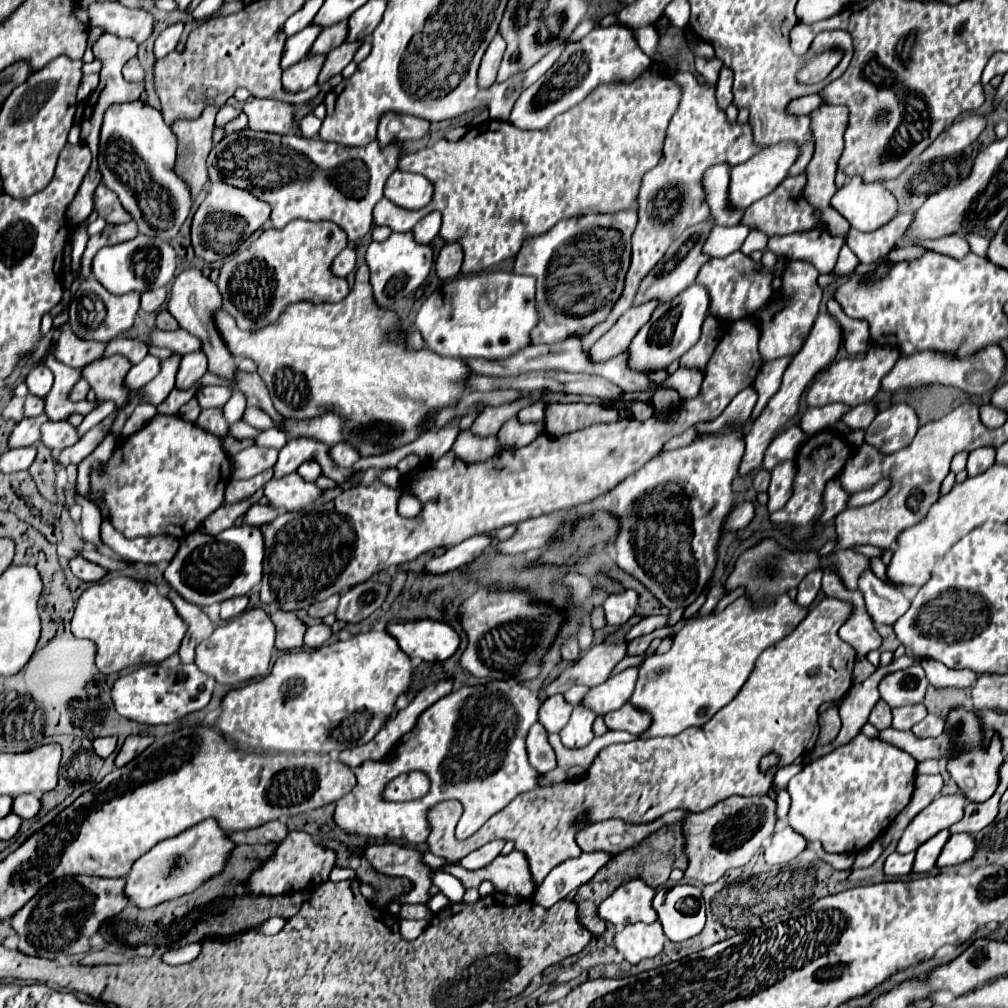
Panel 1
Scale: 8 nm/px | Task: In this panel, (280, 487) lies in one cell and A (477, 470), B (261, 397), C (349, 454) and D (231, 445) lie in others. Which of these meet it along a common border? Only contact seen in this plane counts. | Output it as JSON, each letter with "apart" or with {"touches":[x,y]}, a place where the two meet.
{"A":{"touches":[297,511]},"B":"apart","C":"apart","D":"apart"}

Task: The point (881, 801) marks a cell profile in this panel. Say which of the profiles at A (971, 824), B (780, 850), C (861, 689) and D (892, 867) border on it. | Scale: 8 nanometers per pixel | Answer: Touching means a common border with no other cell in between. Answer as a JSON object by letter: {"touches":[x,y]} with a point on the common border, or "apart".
{"A":"apart","B":{"touches":[798,832]},"C":{"touches":[847,742]},"D":"apart"}

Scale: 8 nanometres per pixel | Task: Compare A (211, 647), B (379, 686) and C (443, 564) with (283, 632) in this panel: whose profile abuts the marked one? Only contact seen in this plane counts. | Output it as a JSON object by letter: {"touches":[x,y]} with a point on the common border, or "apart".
{"A":{"touches":[275,630]},"B":{"touches":[291,649]},"C":"apart"}

